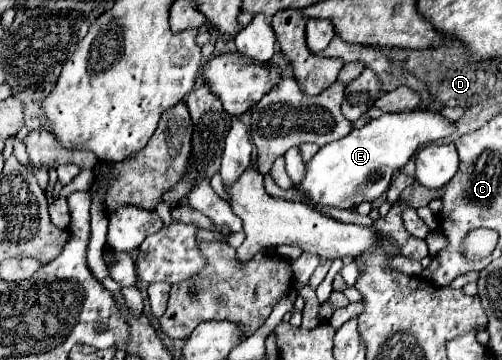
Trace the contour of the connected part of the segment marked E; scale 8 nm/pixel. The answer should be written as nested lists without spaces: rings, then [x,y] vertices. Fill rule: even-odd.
[[[430,110],[384,114],[376,120],[370,120],[362,128],[352,130],[352,134],[346,138],[322,146],[306,162],[304,178],[292,188],[306,196],[316,210],[322,206],[352,210],[362,202],[374,202],[380,198],[388,190],[394,172],[402,170],[408,158],[412,158],[420,146],[444,138],[452,132],[454,124],[440,114],[432,114]]]

